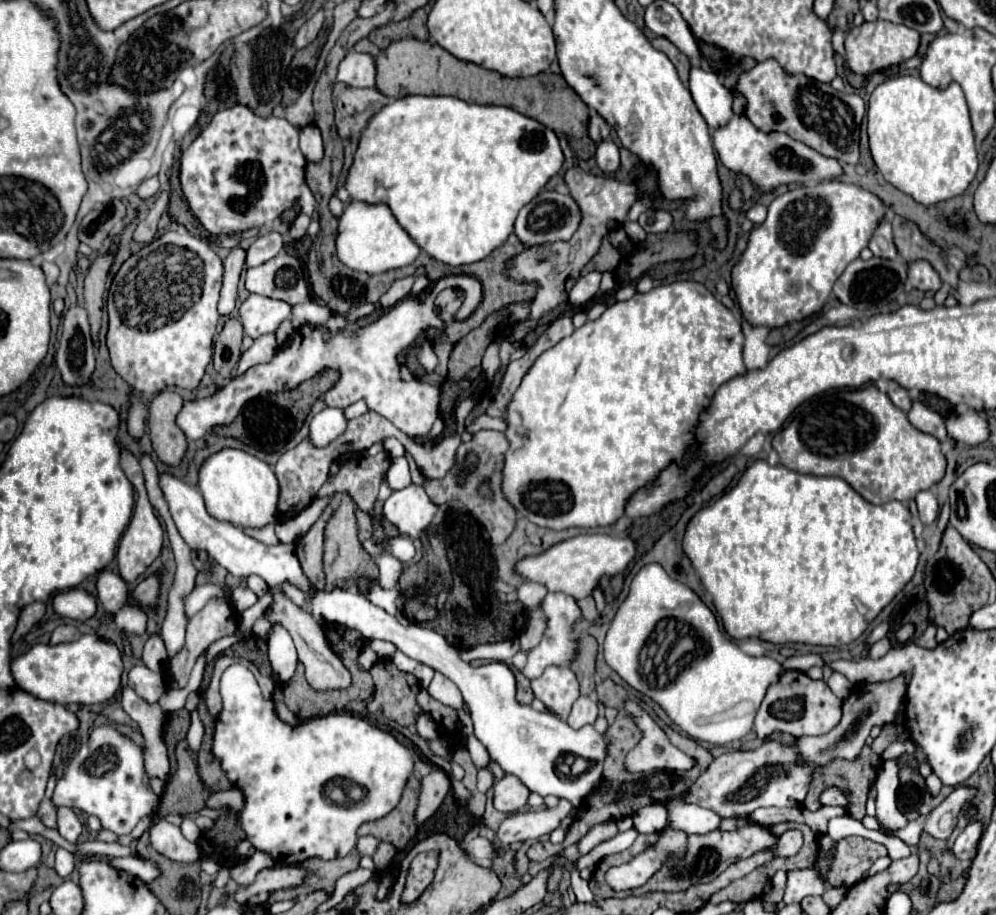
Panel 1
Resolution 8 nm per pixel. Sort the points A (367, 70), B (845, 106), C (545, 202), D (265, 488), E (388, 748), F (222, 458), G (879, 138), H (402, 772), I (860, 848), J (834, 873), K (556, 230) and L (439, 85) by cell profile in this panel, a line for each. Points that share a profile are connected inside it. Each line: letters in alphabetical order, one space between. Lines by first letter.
A
B
C K
D F
E H
G
I J
L

